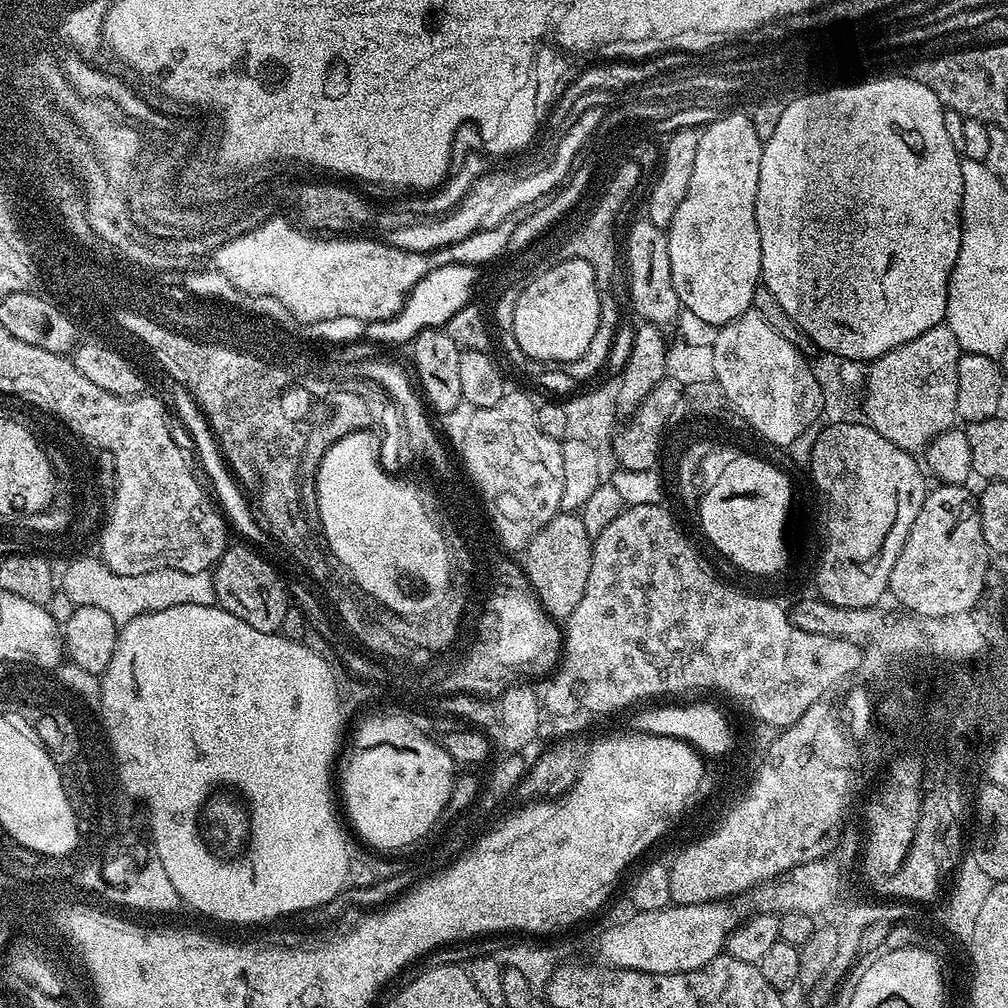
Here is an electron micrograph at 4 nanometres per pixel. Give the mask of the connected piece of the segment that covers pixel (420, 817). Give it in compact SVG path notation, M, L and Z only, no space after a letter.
M382 748L382 752L364 752L350 768L342 768L344 778L344 808L356 827L356 832L368 844L376 848L404 848L415 840L420 840L440 820L440 815L448 812L452 787L456 784L458 769L452 763L450 754L443 748L441 752L394 752L392 748Z

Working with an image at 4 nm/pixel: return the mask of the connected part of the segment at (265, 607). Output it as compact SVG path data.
M244 542L239 543L233 543L225 550L220 556L220 561L211 569L216 604L234 614L234 618L242 618L246 626L254 626L254 630L279 633L290 605L285 581L280 572L276 573L271 559L263 560L256 553L259 551L255 547Z

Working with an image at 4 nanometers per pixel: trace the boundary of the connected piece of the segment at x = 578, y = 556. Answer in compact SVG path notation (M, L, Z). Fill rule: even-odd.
M561 511L538 534L534 534L532 541L524 547L522 553L522 567L525 577L529 579L530 586L536 591L536 596L546 615L557 622L567 621L570 614L582 602L582 594L586 594L586 582L590 579L590 562L592 561L593 533L588 533L588 528L578 518L575 511Z

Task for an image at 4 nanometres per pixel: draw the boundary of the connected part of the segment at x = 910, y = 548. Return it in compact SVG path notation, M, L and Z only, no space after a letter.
M940 484L933 487L924 497L922 510L918 510L918 518L914 518L914 526L910 526L910 534L906 538L906 546L902 546L902 554L898 554L898 562L894 562L888 592L917 617L962 614L970 610L973 601L984 590L984 579L990 565L989 550L982 534L980 506L970 489L963 484Z

